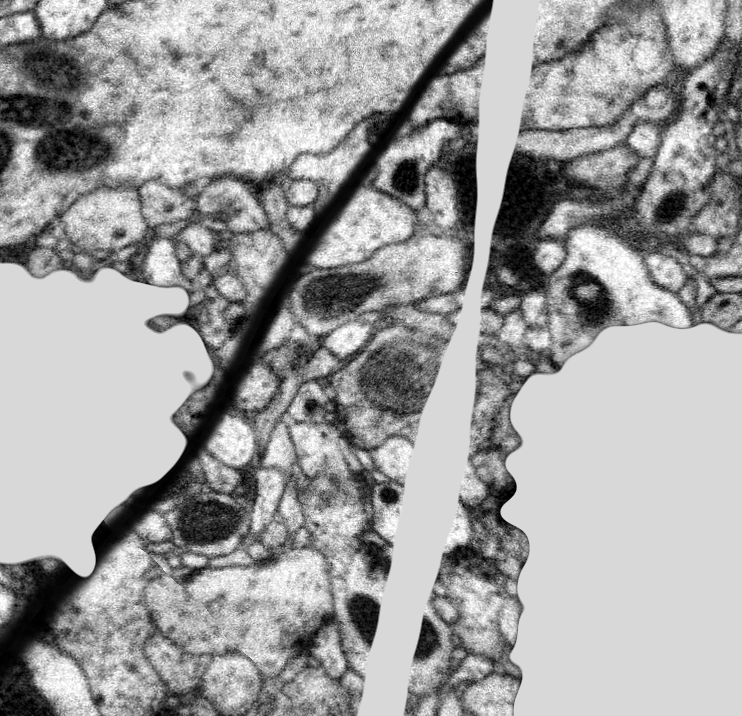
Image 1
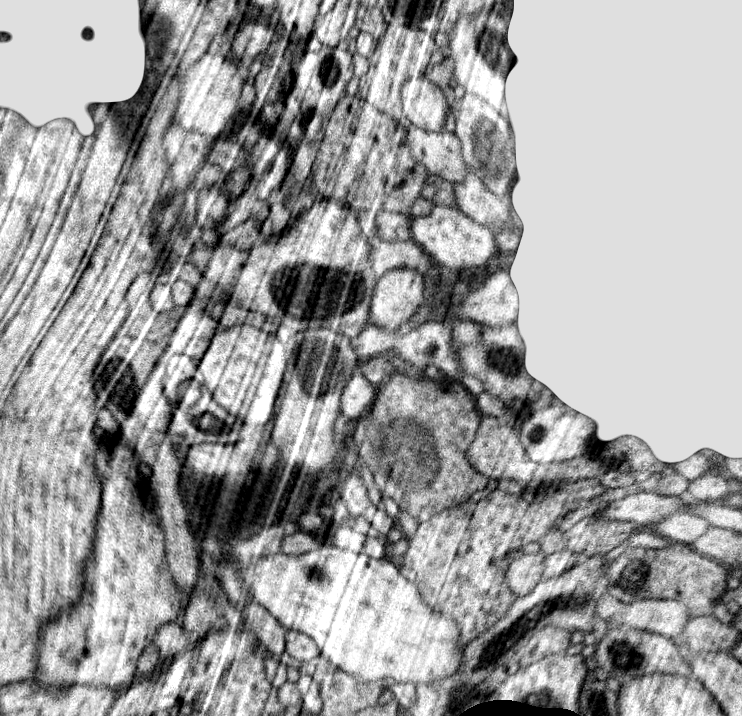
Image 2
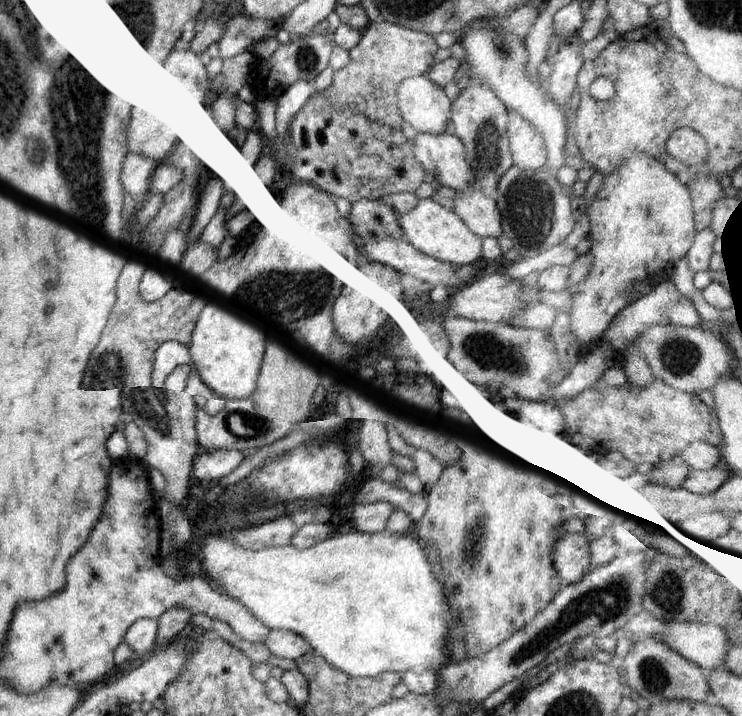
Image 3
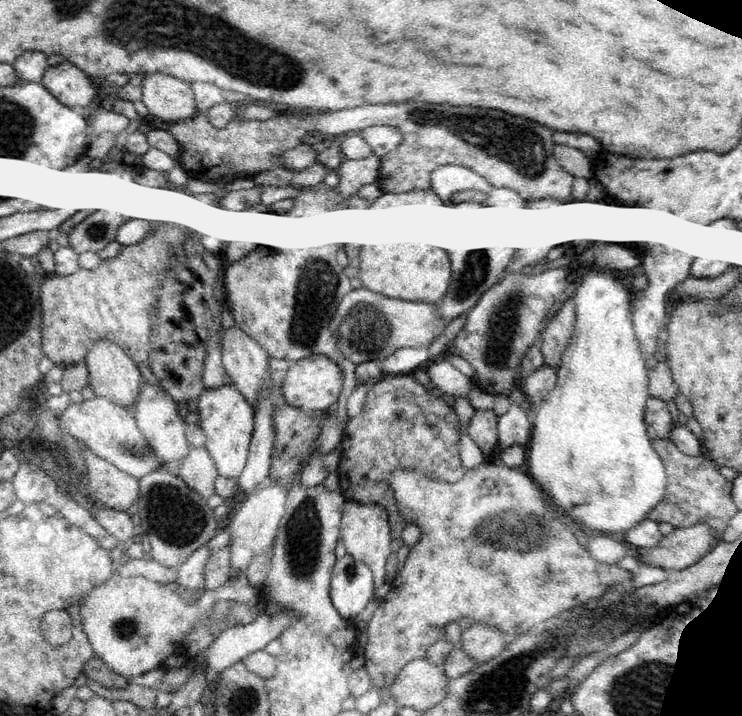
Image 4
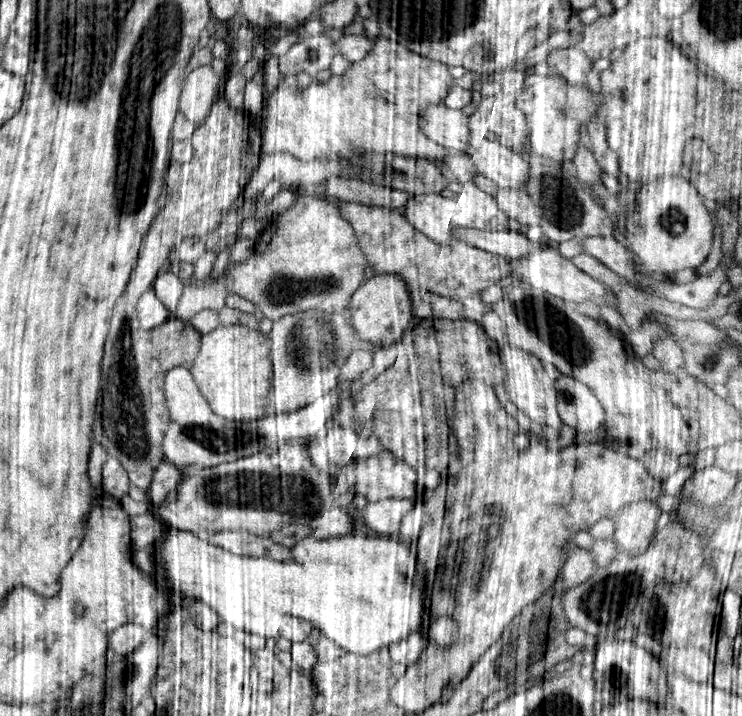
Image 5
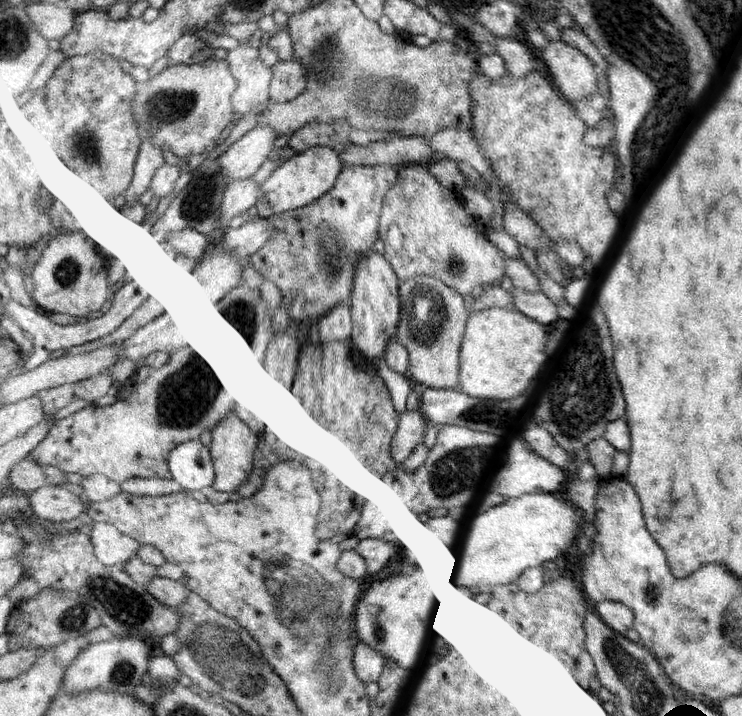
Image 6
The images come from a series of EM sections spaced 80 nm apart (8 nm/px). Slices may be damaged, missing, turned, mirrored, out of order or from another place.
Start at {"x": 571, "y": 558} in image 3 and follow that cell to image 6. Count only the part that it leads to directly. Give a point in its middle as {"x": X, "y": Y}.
{"x": 169, "y": 592}

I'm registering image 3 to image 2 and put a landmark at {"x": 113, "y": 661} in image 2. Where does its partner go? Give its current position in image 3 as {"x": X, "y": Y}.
{"x": 90, "y": 650}

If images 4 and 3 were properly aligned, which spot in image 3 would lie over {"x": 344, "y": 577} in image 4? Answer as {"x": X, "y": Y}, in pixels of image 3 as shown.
{"x": 524, "y": 413}

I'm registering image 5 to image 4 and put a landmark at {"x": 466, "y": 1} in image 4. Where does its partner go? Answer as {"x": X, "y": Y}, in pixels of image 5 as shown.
{"x": 12, "y": 307}

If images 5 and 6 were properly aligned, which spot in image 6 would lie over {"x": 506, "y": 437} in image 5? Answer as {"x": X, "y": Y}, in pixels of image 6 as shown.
{"x": 268, "y": 510}

